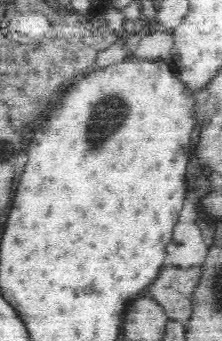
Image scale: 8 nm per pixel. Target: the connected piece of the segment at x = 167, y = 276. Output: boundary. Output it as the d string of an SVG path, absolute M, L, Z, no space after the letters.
M164 261L147 287L147 297L156 302L168 318L184 324L192 315L192 290L200 274L201 268L198 266L184 268L174 262Z

